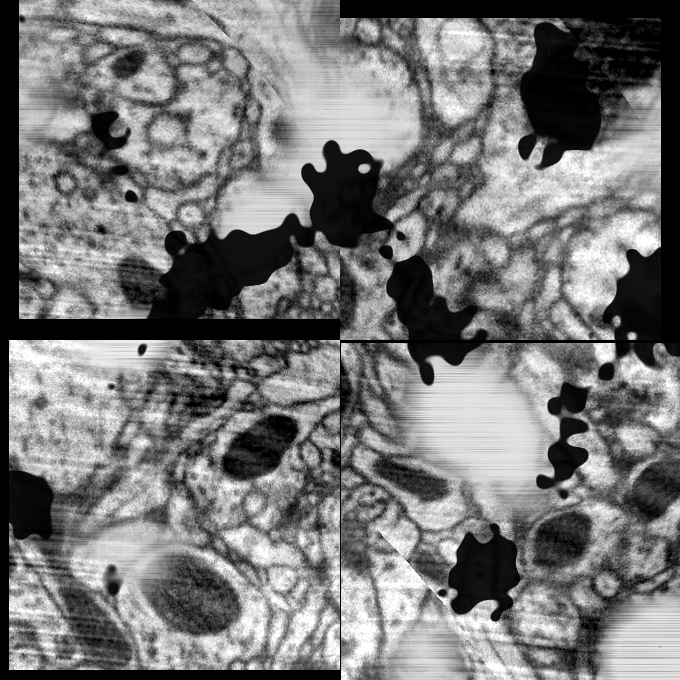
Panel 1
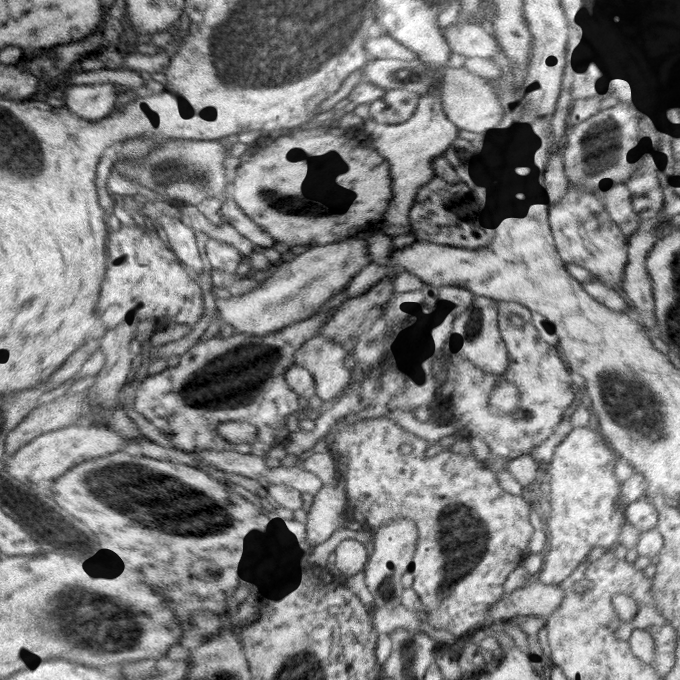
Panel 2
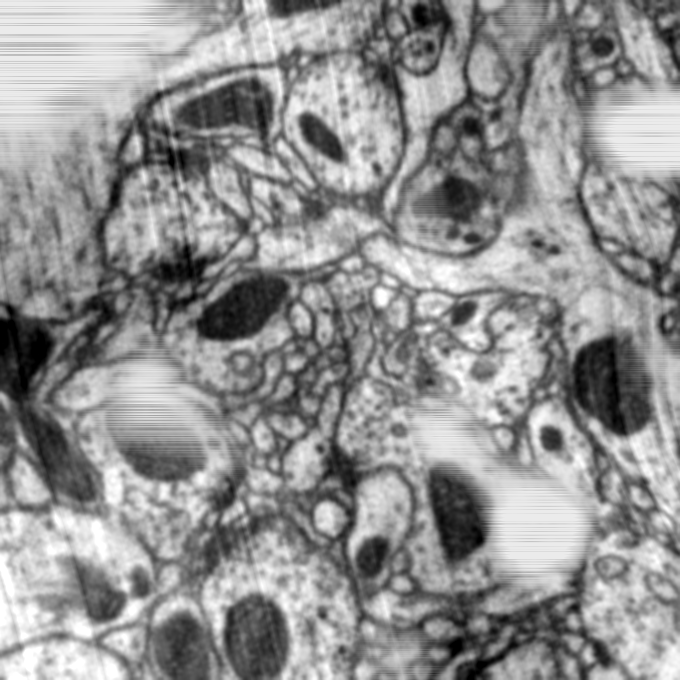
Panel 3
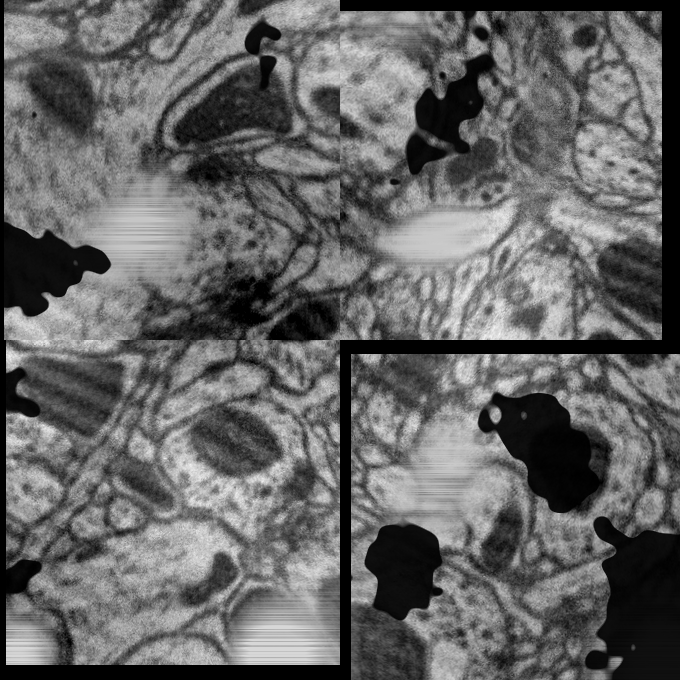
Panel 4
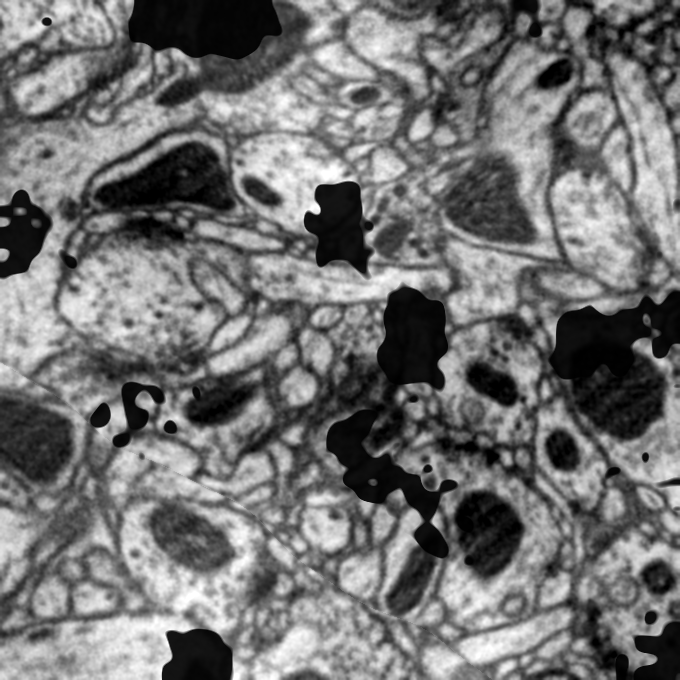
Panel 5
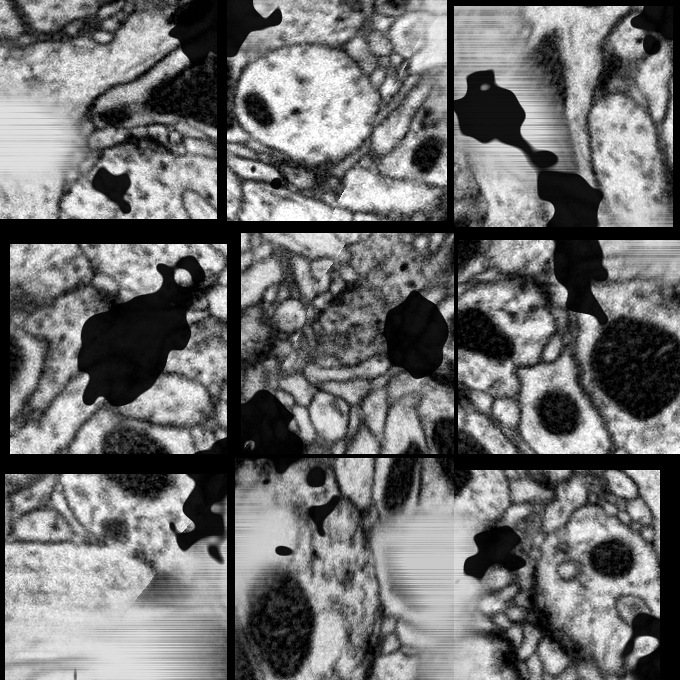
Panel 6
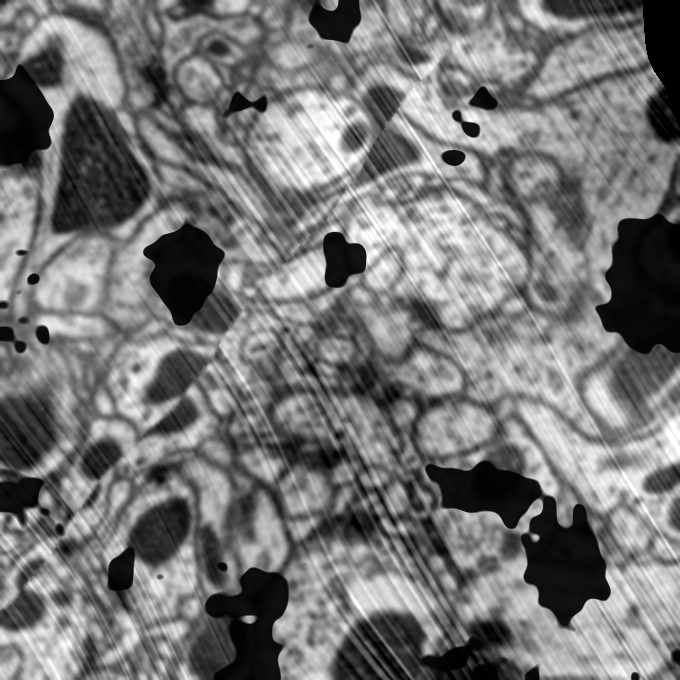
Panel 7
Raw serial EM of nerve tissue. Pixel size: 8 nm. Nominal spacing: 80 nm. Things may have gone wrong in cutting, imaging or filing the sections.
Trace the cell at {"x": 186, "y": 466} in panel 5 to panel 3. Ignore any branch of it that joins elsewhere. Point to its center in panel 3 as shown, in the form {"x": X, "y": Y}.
{"x": 89, "y": 387}

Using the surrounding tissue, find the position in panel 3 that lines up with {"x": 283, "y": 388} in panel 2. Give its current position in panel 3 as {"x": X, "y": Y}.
{"x": 287, "y": 321}

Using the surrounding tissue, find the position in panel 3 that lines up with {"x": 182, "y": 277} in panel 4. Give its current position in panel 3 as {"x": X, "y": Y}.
{"x": 127, "y": 250}

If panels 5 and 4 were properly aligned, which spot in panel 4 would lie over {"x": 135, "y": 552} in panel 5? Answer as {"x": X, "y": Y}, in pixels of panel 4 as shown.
{"x": 174, "y": 464}

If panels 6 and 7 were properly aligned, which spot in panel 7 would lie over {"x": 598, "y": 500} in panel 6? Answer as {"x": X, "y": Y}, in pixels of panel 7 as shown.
{"x": 51, "y": 531}

